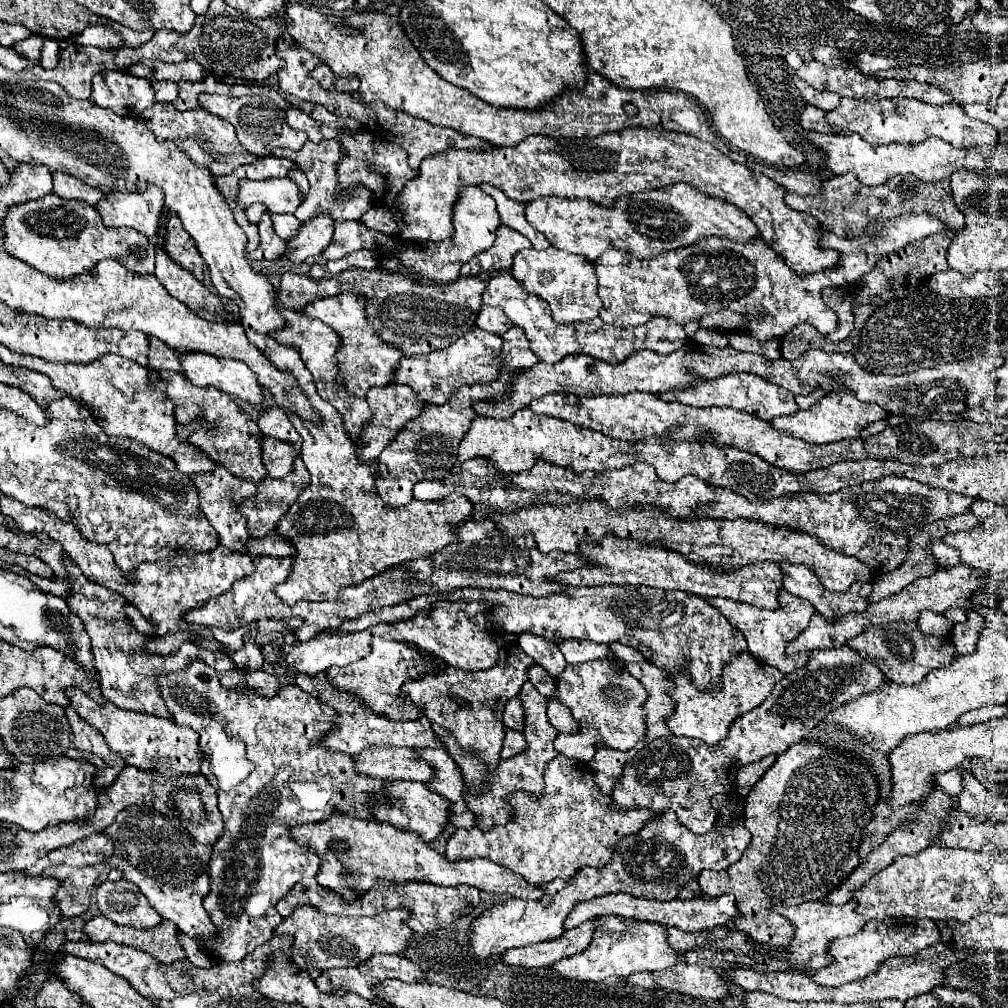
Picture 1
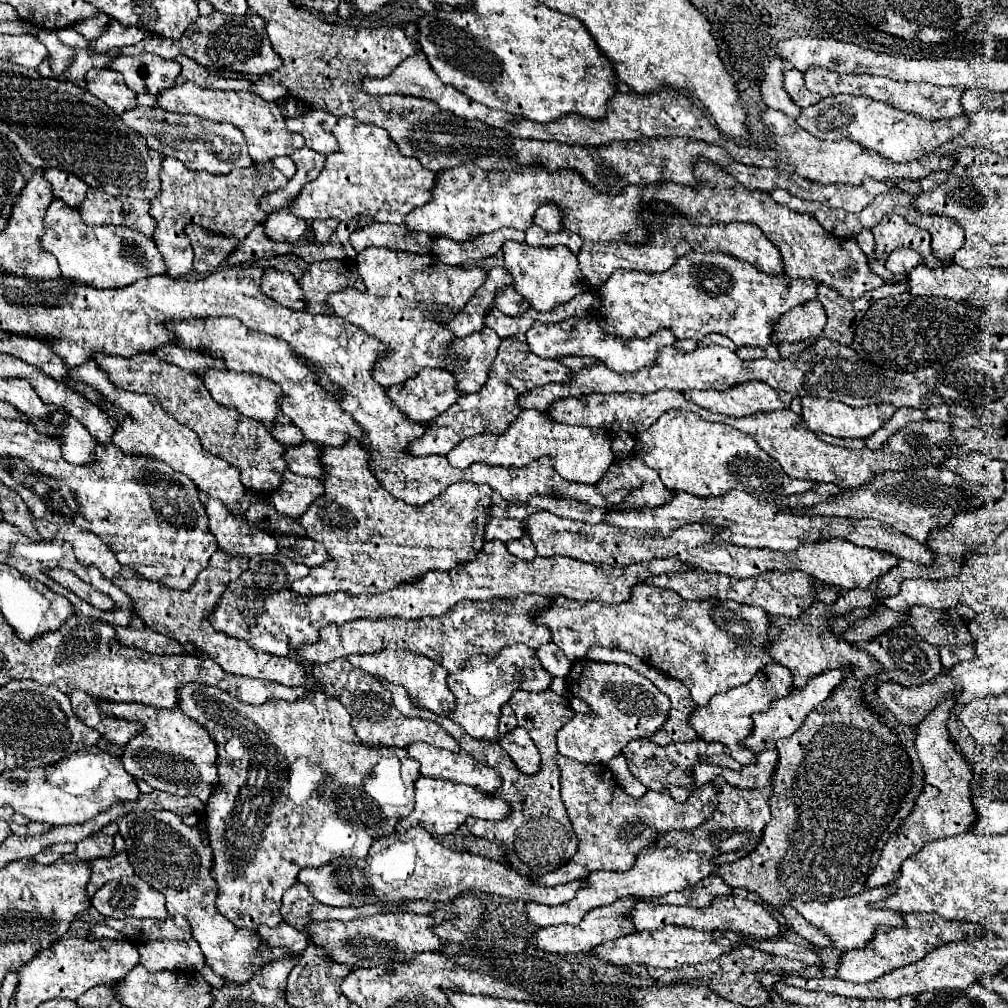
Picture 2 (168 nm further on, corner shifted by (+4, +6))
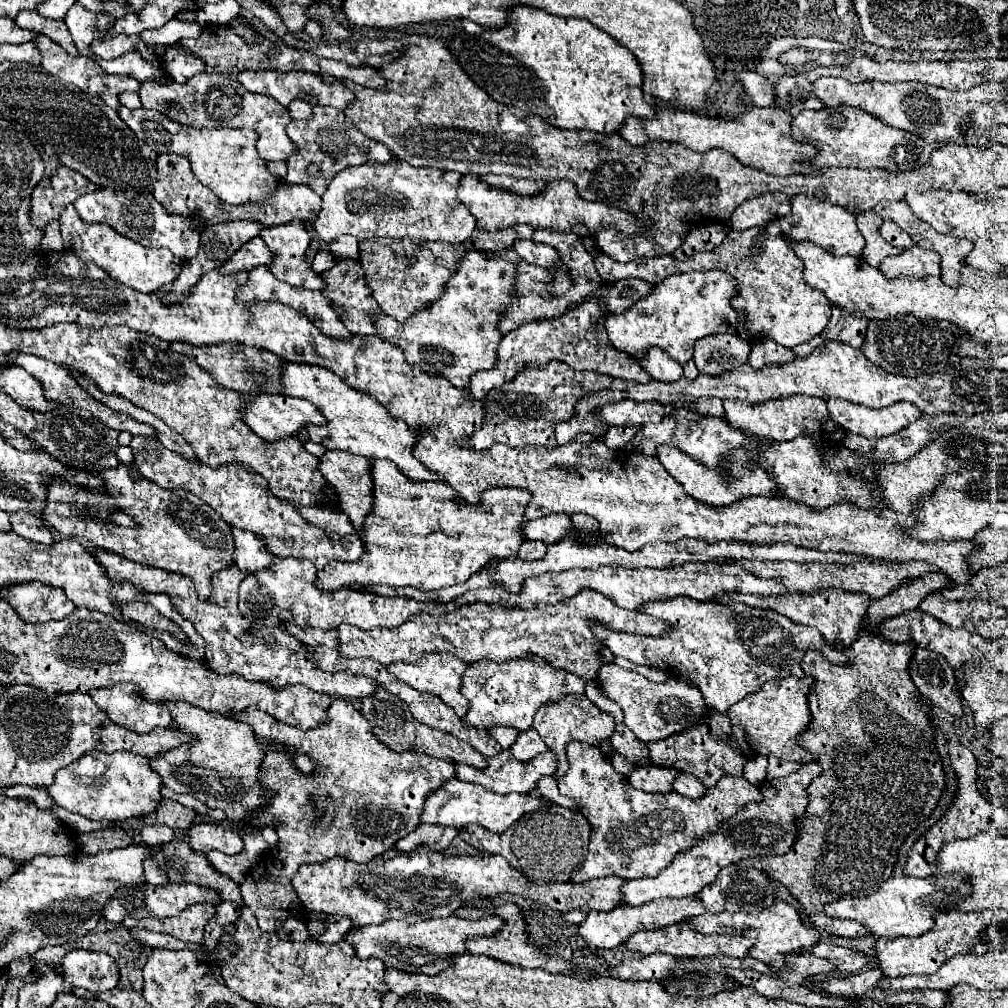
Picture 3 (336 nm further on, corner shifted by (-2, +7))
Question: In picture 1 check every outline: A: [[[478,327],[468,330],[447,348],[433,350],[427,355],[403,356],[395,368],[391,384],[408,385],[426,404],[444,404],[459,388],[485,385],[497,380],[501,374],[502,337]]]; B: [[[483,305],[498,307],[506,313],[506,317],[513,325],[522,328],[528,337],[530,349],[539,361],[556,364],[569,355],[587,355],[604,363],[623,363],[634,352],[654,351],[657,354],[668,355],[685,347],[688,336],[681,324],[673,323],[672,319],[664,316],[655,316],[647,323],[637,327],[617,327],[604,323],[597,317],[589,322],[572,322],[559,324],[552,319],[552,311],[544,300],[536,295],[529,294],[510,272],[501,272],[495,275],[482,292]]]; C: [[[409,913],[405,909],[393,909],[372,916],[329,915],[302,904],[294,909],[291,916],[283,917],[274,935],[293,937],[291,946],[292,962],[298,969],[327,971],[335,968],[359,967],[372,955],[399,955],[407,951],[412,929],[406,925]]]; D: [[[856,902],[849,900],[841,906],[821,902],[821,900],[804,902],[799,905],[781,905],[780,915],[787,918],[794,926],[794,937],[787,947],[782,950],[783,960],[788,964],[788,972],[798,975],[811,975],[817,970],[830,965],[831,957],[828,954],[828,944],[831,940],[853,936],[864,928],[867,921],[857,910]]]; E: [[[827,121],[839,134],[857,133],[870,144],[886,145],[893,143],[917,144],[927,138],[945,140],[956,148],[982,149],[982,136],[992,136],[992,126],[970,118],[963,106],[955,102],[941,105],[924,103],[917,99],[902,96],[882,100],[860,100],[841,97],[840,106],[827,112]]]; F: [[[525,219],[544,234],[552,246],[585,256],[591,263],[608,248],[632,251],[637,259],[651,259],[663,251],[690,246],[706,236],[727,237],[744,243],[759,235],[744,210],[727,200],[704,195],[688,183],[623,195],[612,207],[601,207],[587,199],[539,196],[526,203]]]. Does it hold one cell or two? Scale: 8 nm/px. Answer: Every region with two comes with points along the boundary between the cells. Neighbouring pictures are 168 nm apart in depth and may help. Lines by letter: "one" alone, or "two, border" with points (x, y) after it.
A: one
B: one
C: one
D: one
E: one
F: one

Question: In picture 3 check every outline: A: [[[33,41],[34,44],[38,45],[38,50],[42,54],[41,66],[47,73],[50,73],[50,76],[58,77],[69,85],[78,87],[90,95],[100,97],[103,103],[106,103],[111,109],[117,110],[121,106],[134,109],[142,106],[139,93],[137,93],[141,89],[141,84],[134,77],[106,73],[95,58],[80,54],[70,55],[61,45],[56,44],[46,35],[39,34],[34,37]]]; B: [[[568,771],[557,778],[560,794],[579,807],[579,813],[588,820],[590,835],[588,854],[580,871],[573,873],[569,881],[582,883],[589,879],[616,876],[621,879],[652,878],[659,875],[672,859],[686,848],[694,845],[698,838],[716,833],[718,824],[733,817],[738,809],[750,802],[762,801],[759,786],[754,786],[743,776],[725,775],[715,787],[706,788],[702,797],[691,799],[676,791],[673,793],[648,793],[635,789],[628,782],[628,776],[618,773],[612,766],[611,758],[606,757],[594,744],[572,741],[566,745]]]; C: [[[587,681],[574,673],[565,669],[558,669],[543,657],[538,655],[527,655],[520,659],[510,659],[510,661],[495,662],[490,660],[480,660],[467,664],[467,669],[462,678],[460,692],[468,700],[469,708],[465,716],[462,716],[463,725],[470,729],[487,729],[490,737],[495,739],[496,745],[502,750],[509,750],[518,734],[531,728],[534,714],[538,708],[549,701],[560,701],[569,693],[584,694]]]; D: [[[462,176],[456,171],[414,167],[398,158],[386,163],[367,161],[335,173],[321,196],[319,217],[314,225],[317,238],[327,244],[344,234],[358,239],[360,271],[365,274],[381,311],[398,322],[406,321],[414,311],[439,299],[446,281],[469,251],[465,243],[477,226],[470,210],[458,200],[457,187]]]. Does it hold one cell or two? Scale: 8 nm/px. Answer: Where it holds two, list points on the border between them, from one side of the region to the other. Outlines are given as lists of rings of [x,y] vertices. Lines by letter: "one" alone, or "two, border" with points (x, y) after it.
A: two, border (136, 92), (125, 91), (119, 97), (121, 105)
B: one
C: two, border (488, 730), (498, 725), (506, 725), (515, 726), (521, 731)
D: two, border (359, 242), (362, 239), (379, 236), (408, 236), (419, 243), (429, 240), (464, 244)

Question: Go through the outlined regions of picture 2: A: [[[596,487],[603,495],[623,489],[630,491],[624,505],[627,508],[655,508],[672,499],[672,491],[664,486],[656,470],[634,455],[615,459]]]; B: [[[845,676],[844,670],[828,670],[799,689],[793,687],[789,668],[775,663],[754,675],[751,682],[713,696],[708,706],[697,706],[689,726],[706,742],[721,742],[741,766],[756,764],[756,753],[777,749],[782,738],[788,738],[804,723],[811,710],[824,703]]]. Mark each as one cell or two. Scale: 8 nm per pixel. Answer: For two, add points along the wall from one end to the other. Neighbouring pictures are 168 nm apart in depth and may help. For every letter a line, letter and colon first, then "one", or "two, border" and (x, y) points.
A: one
B: two, border (792, 686), (787, 694), (751, 717), (751, 732), (743, 740), (743, 745), (757, 752)

